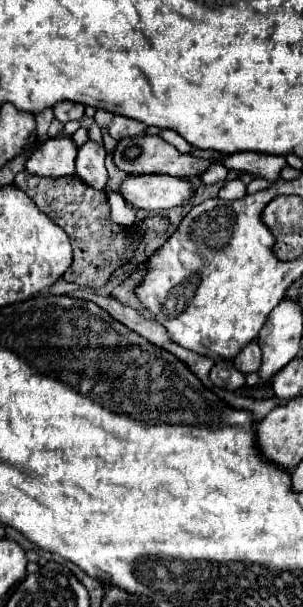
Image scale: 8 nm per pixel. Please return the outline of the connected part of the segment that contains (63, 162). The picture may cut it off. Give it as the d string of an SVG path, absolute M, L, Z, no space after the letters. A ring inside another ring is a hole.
M52 137L42 147L38 147L26 163L26 169L36 173L42 167L38 161L52 161L52 175L74 175L74 159L78 147L72 137Z

